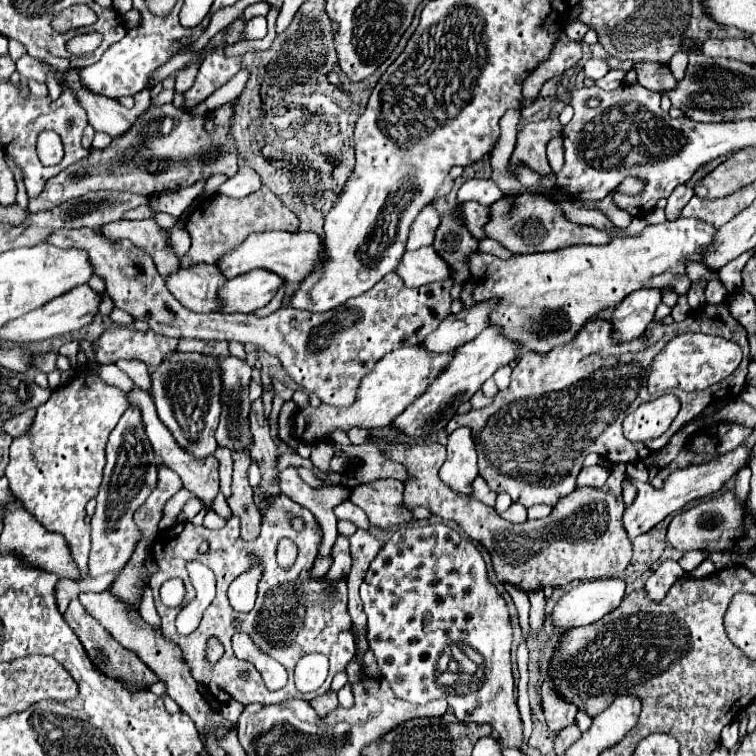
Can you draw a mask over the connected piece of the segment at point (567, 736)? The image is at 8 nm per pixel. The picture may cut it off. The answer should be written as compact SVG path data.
M577 724L563 728L563 730L555 736L555 752L557 752L557 754L563 754L571 744L575 744L575 740L577 740L579 736L581 736L581 732L579 732Z

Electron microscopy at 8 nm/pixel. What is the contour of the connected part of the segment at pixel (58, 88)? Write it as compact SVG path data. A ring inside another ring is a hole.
M47 74L47 80L46 80L46 85L48 88L49 96L53 99L56 100L59 98L59 96L62 93L62 85L60 84L60 81L58 77L55 74Z

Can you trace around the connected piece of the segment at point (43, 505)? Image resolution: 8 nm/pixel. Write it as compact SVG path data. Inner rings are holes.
M83 368L69 380L71 384L53 390L51 398L37 408L37 416L31 428L13 440L11 462L5 470L13 496L51 532L61 532L73 552L73 560L79 564L83 576L87 576L87 558L91 548L91 528L85 524L85 504L97 496L103 466L105 466L105 444L111 430L117 426L121 414L127 410L127 394L115 386L105 384L97 372Z

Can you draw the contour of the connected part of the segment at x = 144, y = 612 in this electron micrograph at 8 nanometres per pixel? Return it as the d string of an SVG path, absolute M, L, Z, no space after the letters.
M146 580L143 583L144 594L140 603L140 614L142 618L152 626L157 628L161 627L161 619L157 614L156 607L154 605L153 594Z

